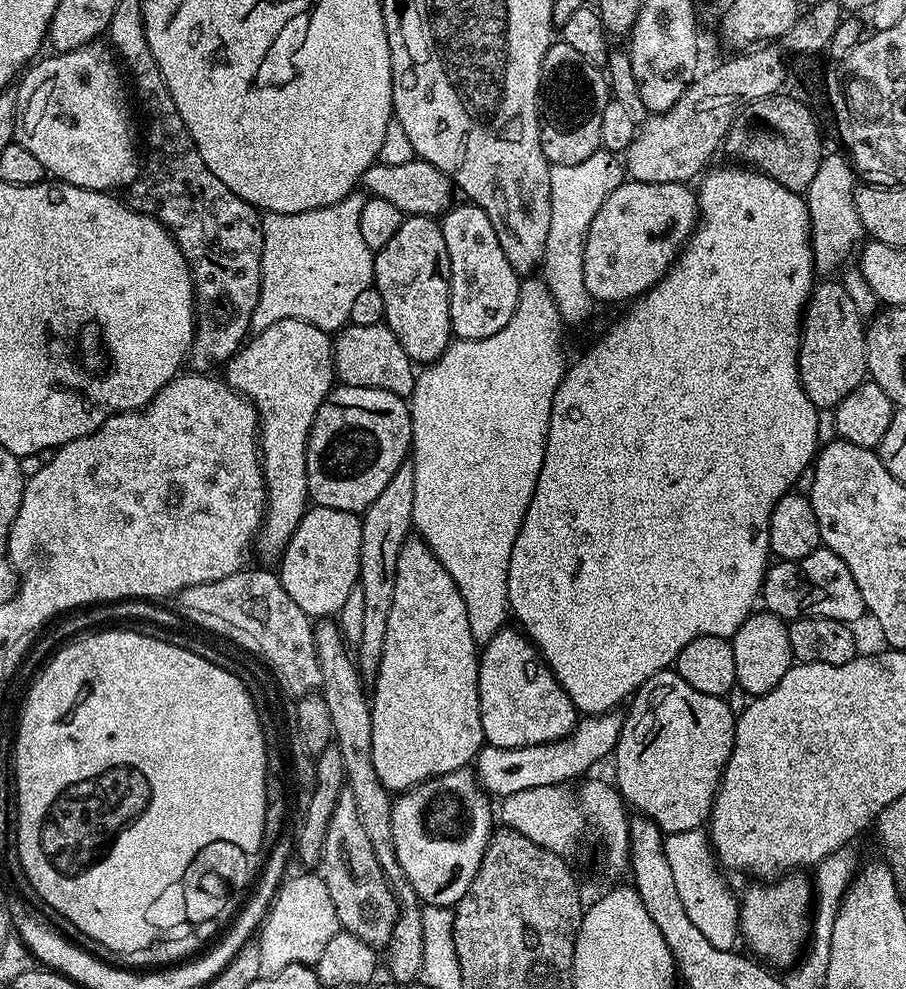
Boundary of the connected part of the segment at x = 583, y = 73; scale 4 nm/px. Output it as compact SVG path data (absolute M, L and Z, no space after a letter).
M554 42L546 50L546 58L542 62L542 74L540 75L540 141L542 142L542 154L548 160L549 165L571 166L583 162L586 158L590 158L595 152L601 151L600 135L602 134L602 110L606 110L610 99L609 82L605 73L599 67L590 62L586 62L586 58L582 58L582 54L576 53L571 46L566 46L562 42Z

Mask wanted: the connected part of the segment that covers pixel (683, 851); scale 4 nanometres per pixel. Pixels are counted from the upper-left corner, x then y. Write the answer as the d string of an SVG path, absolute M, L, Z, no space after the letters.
M694 829L690 831L678 831L669 833L665 837L664 852L667 854L667 861L674 875L674 884L678 889L678 896L682 906L686 909L687 917L694 926L702 931L706 940L716 949L731 951L735 942L739 939L740 909L739 899L733 897L725 882L720 878L721 871L715 860L715 853L712 851L711 839L705 829Z

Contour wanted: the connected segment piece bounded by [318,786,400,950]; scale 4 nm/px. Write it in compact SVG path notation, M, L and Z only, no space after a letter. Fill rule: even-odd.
M347 786L338 794L334 814L330 814L330 826L326 826L326 842L318 872L326 882L326 890L330 890L330 899L334 902L334 910L338 910L341 929L362 938L362 942L374 949L387 946L392 941L400 917L400 903L384 877L378 858L374 856L374 846L370 846L370 838L358 818L354 794Z

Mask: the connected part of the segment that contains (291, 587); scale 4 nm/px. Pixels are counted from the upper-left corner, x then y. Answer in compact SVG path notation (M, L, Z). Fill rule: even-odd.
M309 507L278 557L282 590L310 618L332 618L342 610L350 590L360 582L361 517L355 512Z

